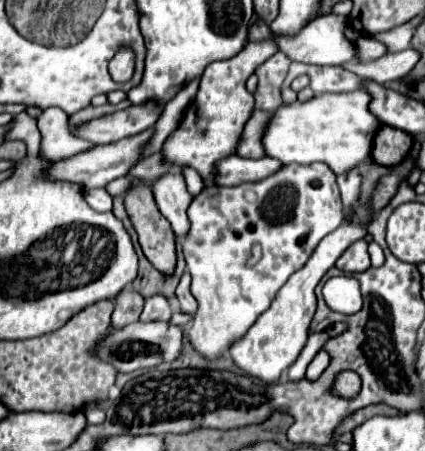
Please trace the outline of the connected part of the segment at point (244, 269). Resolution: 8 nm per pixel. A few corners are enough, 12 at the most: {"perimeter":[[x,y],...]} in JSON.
{"perimeter":[[326,163],[204,187],[188,337],[224,355],[342,223]]}

